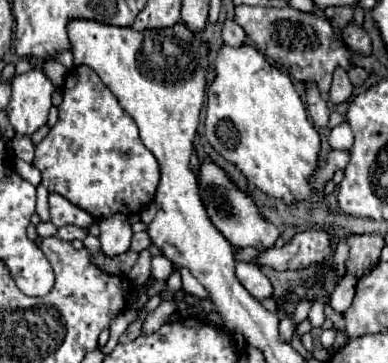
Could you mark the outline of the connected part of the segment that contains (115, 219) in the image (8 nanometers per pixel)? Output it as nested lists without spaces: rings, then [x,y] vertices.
[[[114,213],[100,221],[100,243],[104,255],[114,257],[128,251],[130,239],[132,239],[132,227],[124,213]]]

